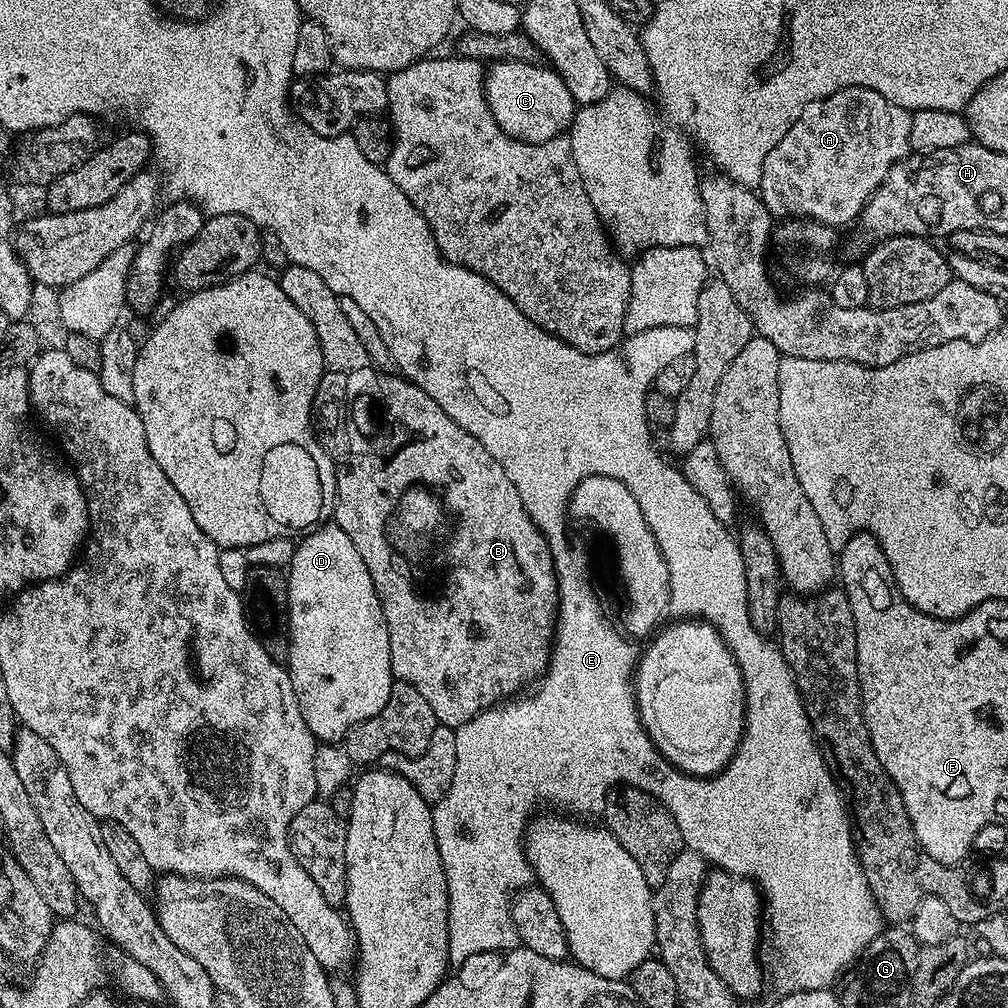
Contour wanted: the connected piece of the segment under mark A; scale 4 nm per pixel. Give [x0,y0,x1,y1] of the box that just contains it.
[758,88,912,226]

